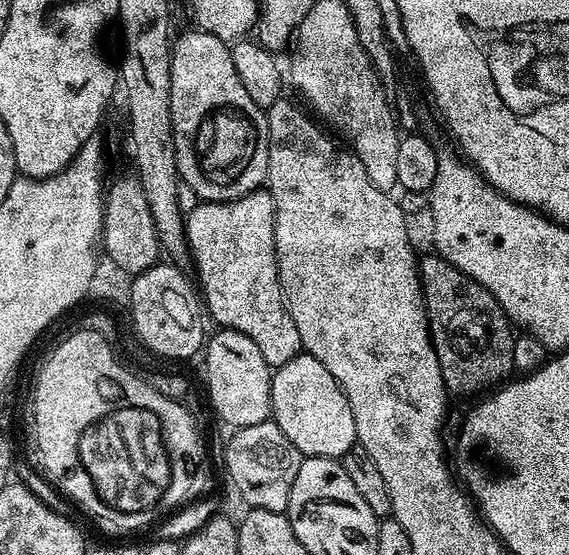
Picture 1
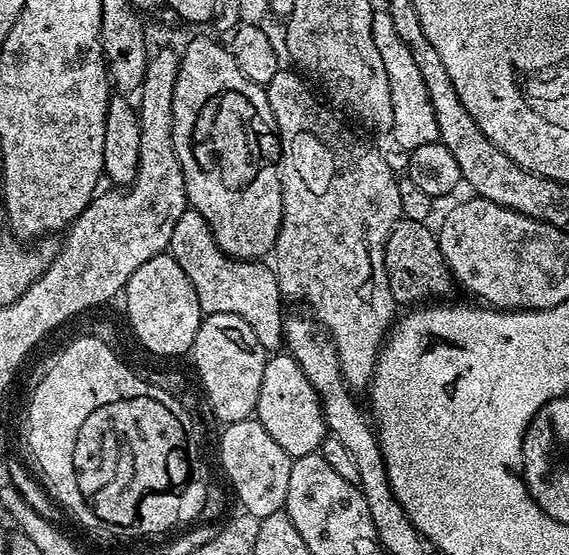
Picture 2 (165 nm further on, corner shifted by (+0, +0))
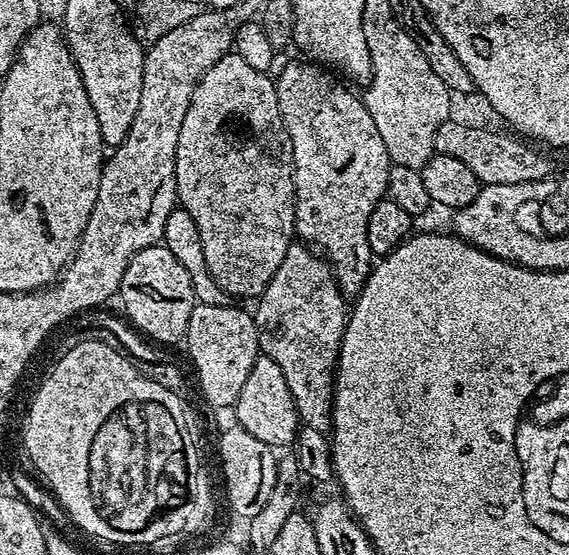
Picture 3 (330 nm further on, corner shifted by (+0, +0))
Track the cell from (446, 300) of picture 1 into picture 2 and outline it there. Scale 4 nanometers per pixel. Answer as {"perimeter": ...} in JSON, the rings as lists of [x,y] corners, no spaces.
{"perimeter":[[[401,219],[390,230],[384,243],[384,265],[390,282],[390,290],[397,301],[408,303],[432,302],[444,298],[451,288],[454,288],[452,271],[442,258],[440,242],[435,231],[428,229],[429,225],[422,221]]]}

